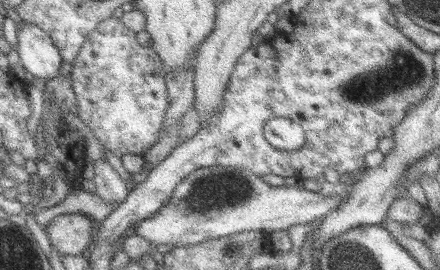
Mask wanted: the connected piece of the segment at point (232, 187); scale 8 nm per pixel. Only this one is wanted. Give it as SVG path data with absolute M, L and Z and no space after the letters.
M220 166L198 168L175 186L170 200L162 206L160 211L156 212L156 215L140 221L134 227L133 234L142 236L144 240L148 240L154 246L172 244L177 247L190 246L190 244L198 244L205 240L212 240L212 238L222 238L243 232L267 231L271 234L280 230L284 231L296 224L308 224L316 219L321 219L338 207L348 197L348 193L350 193L350 188L344 190L342 194L328 197L302 188L301 185L298 187L268 185L248 170L232 170Z

